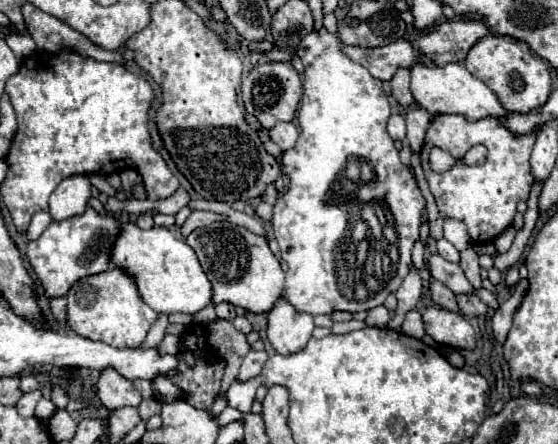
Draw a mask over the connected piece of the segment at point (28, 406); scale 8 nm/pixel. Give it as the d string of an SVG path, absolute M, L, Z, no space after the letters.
M33 390L33 392L23 394L21 400L17 402L17 406L19 406L19 414L23 414L23 416L33 416L35 406L37 406L37 402L41 400L41 396L43 396L41 390Z

